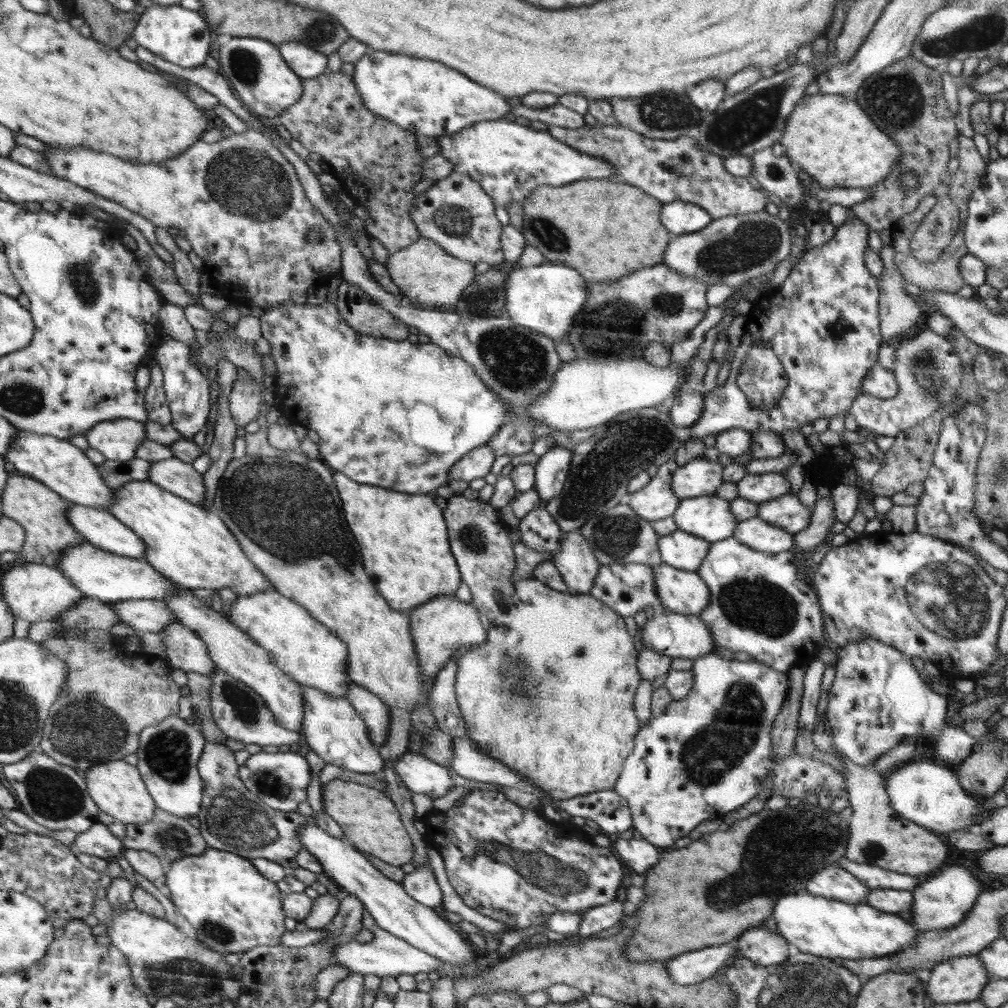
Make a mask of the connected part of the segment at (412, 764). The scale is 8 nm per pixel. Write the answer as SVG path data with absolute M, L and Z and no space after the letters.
M407 750L394 764L394 772L400 776L409 790L435 798L444 796L453 787L446 766Z

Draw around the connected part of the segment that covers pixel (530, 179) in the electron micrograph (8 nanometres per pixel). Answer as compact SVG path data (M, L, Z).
M492 120L492 122L480 122L462 129L460 132L436 137L440 145L438 155L445 156L451 160L453 172L464 174L474 182L481 184L486 194L493 198L493 202L498 206L506 206L511 202L518 202L520 206L528 201L528 196L534 190L542 186L564 186L586 179L616 179L613 166L606 159L596 158L576 150L574 147L562 143L554 138L547 130L535 130L534 126L528 123L522 126L522 122L506 122L506 120Z

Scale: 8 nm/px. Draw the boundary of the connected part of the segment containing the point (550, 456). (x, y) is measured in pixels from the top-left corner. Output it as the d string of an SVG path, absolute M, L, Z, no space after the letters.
M552 447L540 456L535 465L534 490L544 502L557 497L565 488L570 465L573 460L573 451L563 447Z

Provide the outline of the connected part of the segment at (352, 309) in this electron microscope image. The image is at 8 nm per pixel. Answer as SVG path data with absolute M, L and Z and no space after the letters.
M342 280L336 293L335 305L354 331L394 340L407 338L407 325L378 305L361 286Z

